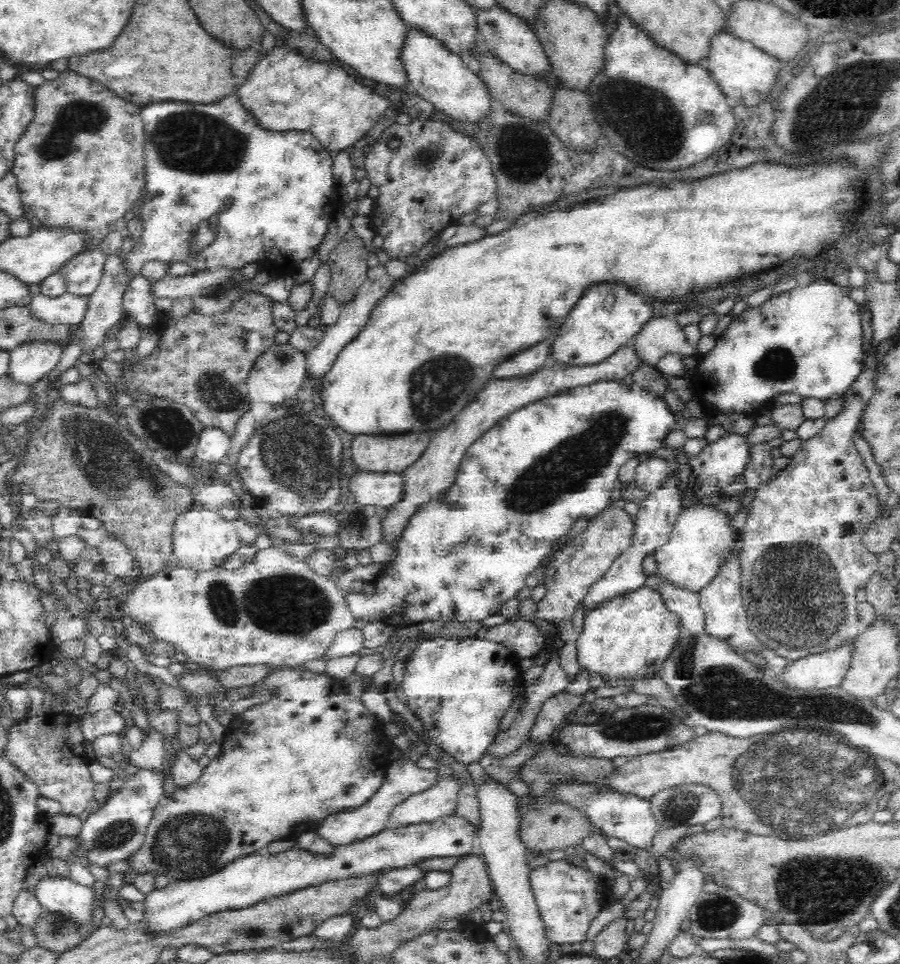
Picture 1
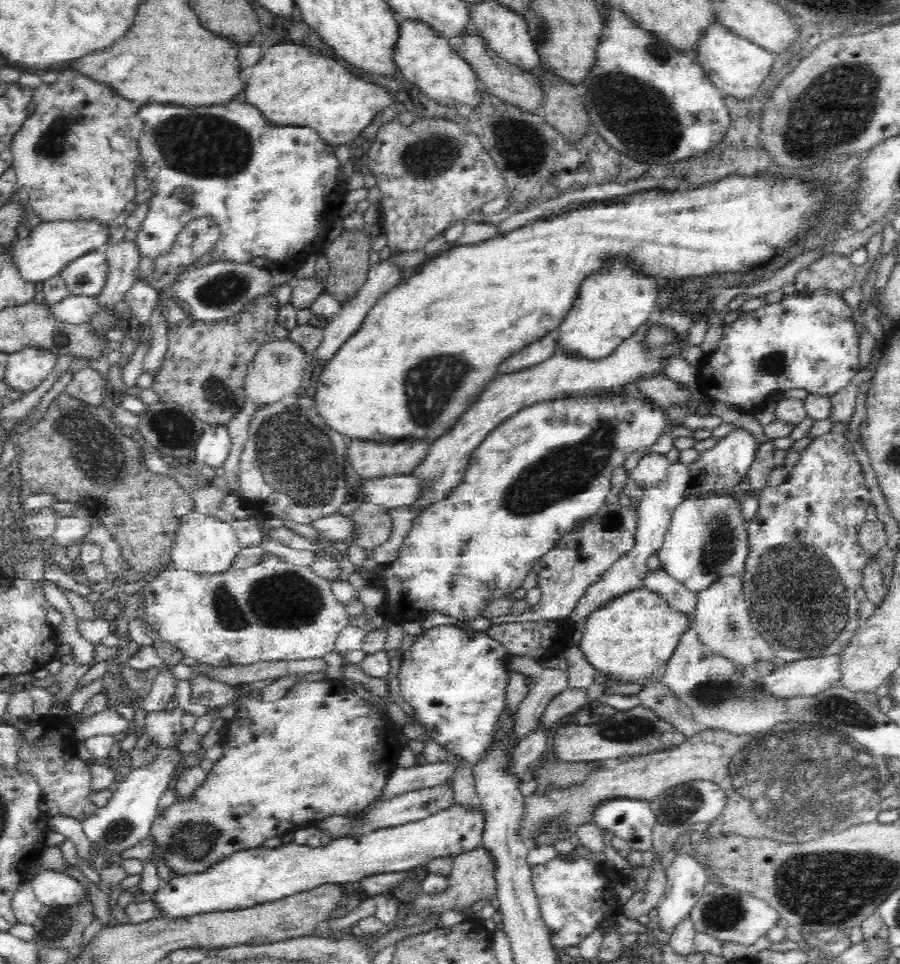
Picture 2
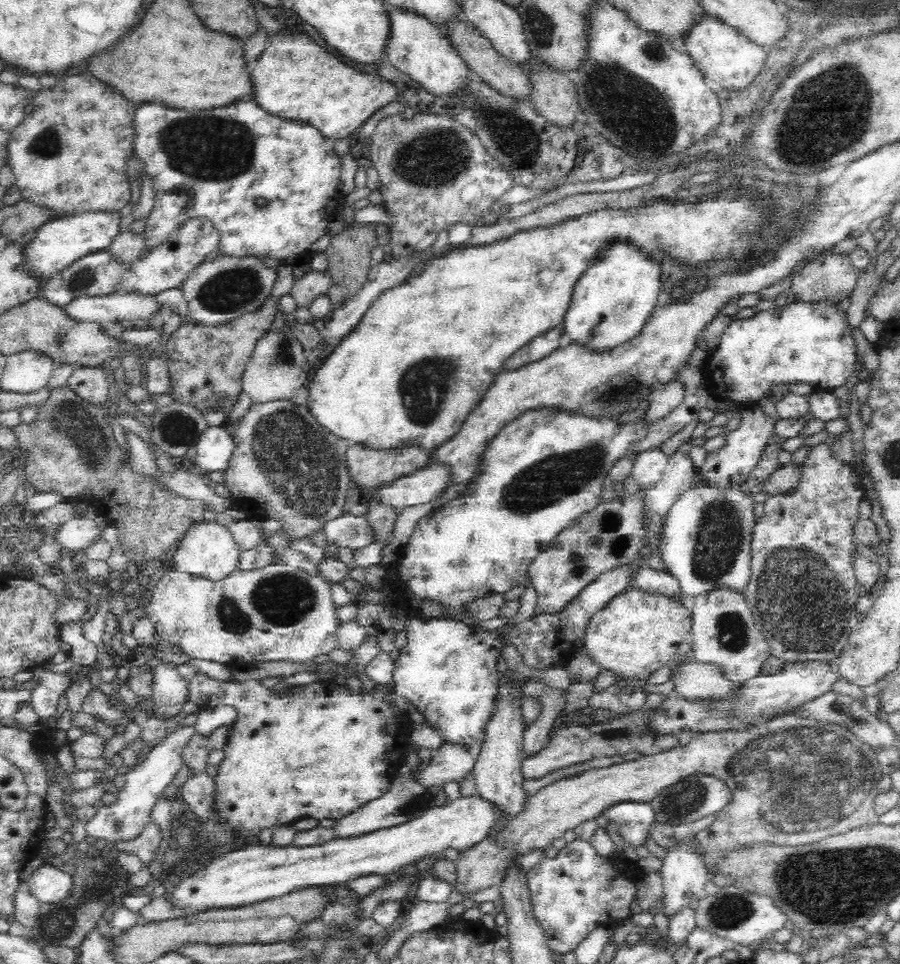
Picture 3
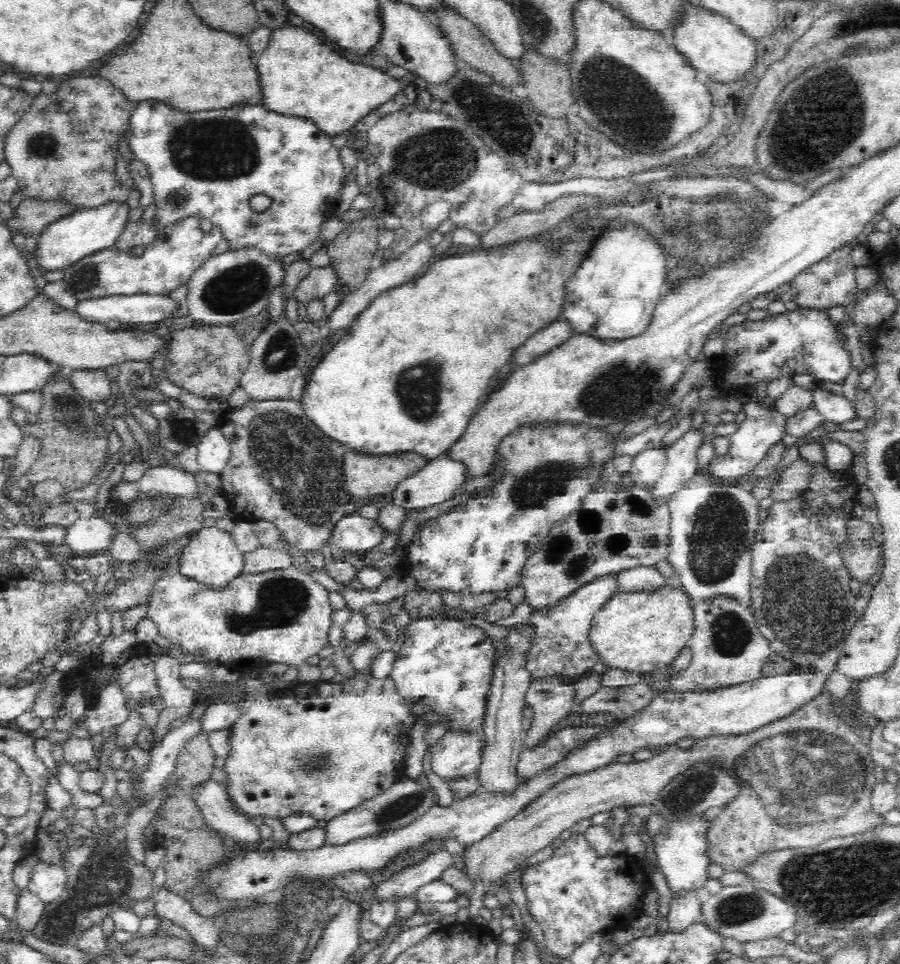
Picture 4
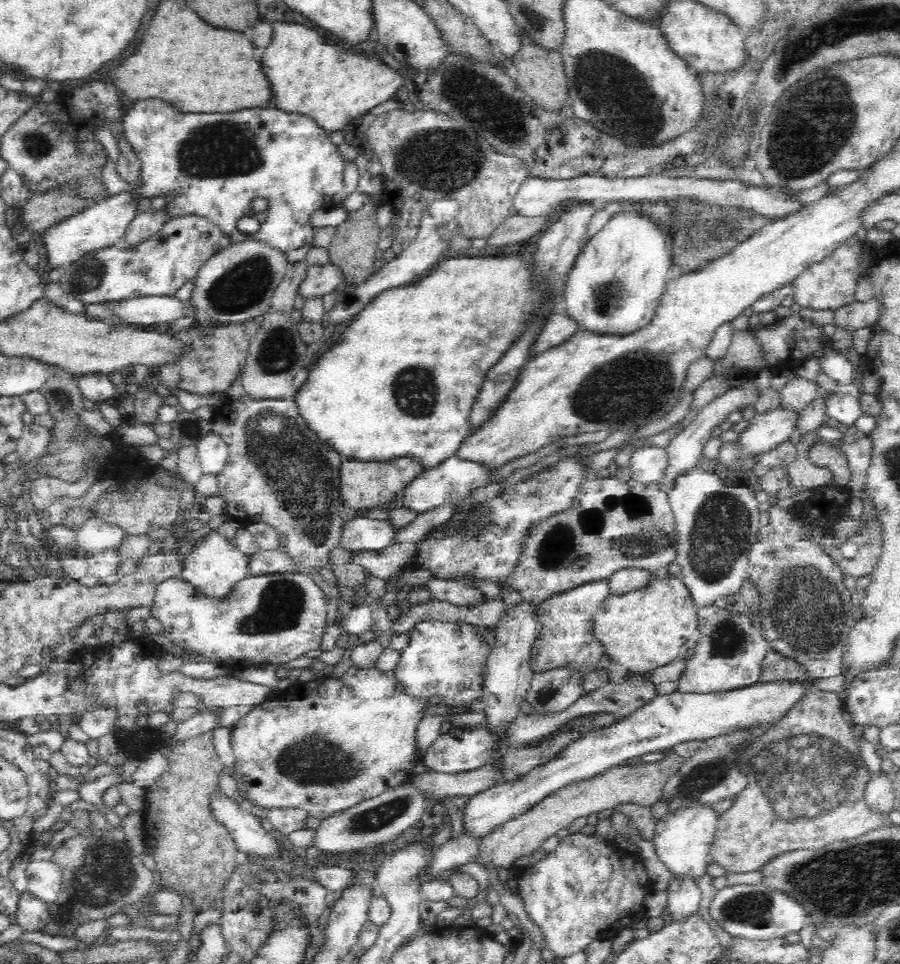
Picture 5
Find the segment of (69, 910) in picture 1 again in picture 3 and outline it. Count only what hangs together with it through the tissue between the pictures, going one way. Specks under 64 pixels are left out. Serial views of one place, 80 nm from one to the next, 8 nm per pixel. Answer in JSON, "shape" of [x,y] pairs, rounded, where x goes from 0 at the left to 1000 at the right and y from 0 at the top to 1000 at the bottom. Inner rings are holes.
{"shape":[[[47,896],[30,914],[31,922],[47,939],[67,936],[80,923],[80,910],[58,896]]]}

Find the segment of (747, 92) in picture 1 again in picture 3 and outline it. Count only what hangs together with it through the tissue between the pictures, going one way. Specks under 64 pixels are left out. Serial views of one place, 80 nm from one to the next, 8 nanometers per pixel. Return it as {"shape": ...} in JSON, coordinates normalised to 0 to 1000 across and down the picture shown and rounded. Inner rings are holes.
{"shape":[[[780,13],[779,18],[759,36],[757,43],[760,46],[760,53],[768,60],[770,67],[780,76],[782,84],[793,83],[798,89],[807,92],[823,92],[838,85],[853,59],[846,48],[826,37],[819,29],[787,13]]]}

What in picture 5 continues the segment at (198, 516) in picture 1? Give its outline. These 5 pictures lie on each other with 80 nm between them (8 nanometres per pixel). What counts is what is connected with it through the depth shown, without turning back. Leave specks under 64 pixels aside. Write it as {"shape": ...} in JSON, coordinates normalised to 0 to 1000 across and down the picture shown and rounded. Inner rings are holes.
{"shape":[[[236,550],[219,562],[213,573],[204,579],[204,589],[198,599],[212,606],[224,618],[244,624],[262,610],[267,602],[274,599],[276,585],[276,578],[264,573],[258,561],[247,557],[240,550]]]}

